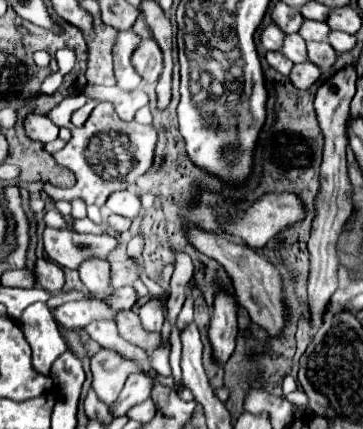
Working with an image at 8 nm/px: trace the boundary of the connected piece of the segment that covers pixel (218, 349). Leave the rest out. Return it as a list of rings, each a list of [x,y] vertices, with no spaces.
[[[218,292],[212,310],[212,324],[208,330],[208,338],[212,344],[212,360],[216,364],[226,364],[226,360],[232,356],[236,334],[238,324],[234,298],[228,296],[226,292]]]

